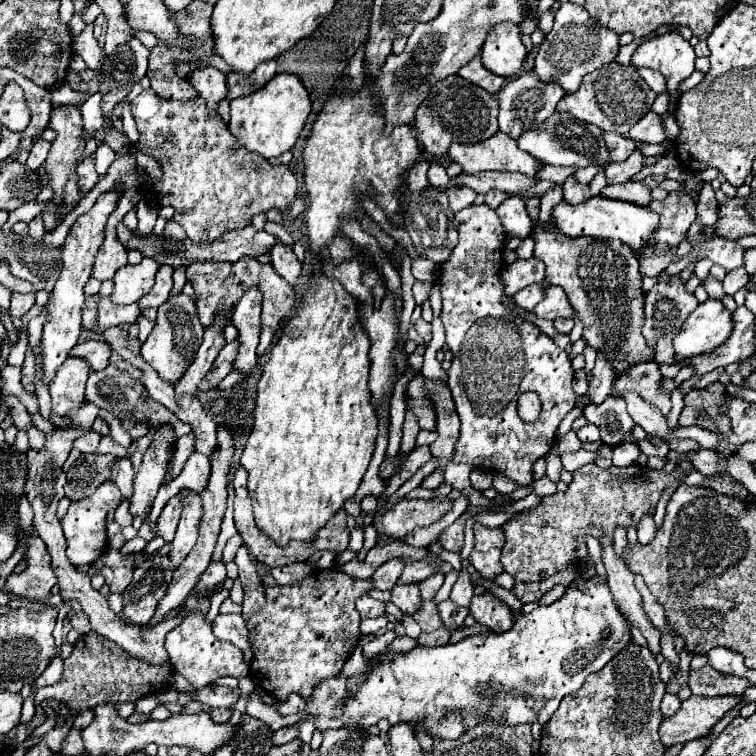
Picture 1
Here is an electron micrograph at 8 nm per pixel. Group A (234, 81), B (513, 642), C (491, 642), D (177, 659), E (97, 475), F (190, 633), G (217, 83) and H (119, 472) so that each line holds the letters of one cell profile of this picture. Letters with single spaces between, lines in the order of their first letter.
A
B C
D F
E
G
H

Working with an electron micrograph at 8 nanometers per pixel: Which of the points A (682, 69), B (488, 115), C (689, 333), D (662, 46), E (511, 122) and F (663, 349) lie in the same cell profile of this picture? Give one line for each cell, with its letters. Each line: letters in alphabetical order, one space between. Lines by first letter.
A D
B
C
E
F

